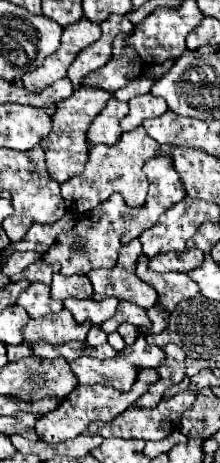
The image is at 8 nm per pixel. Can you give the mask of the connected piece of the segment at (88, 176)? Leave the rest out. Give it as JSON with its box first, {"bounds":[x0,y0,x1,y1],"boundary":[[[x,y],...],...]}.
{"bounds":[62,126,160,214],"boundary":[[[142,126],[136,128],[134,132],[124,132],[114,146],[102,146],[102,144],[90,146],[88,164],[84,172],[62,184],[62,196],[66,200],[68,214],[84,214],[96,208],[114,192],[122,194],[124,202],[130,204],[130,208],[142,206],[148,192],[148,180],[146,180],[146,174],[142,172],[142,166],[146,160],[158,154],[158,148],[160,144],[156,144],[156,140],[152,140]]]}

